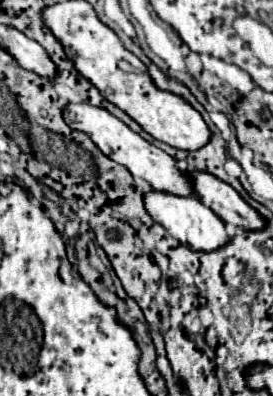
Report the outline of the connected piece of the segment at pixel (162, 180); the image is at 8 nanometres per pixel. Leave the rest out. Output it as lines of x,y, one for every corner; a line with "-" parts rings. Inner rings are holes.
67,104
67,108
63,110
63,120
67,122
69,128
87,132
91,136
91,140
95,142
95,146
105,156
109,156
111,160
125,166
135,178
143,178
155,190
165,190
165,192
171,192
177,196
191,196
193,194
191,180
185,176
185,172
175,168
175,160
169,154
165,154
163,150
159,150
151,142
143,140
137,132
133,132
127,124
123,124
119,118
115,118
105,108
91,106
91,104

